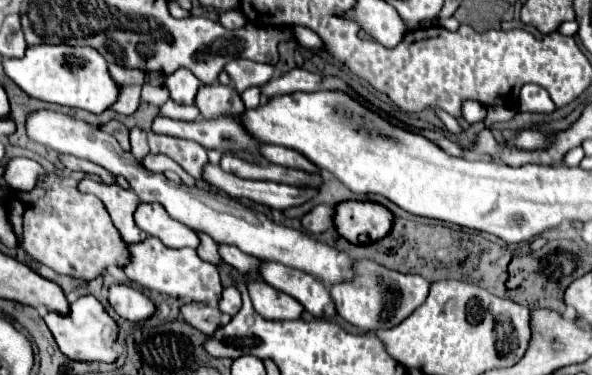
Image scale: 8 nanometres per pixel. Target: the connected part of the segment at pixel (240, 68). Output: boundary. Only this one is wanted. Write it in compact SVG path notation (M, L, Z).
M238 58L238 60L228 62L224 70L228 72L228 76L230 76L234 88L238 90L238 94L242 94L246 88L264 86L272 78L274 66L258 64L258 62L252 62L252 60Z

